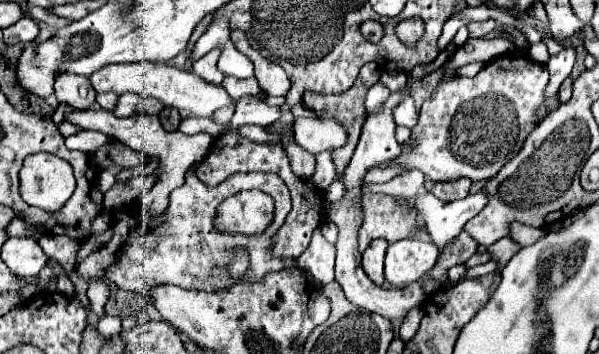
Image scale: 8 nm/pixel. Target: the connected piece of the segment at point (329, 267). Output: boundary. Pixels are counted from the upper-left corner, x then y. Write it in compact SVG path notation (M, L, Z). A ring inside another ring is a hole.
M315 230L315 236L313 236L309 248L305 250L305 254L299 256L299 264L321 284L329 284L335 280L335 274L333 274L335 248L325 242L325 238L319 230Z

